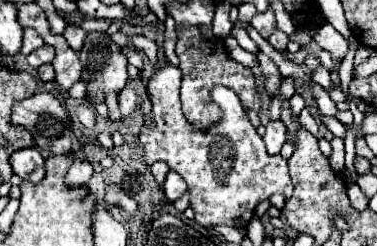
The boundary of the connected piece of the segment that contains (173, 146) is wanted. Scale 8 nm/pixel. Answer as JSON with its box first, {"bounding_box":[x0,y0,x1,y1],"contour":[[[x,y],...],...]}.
{"bounding_box":[139,63,291,229],"contour":[[[165,63],[147,79],[147,93],[153,105],[157,131],[141,131],[139,147],[143,149],[141,157],[147,165],[163,159],[185,179],[187,187],[191,189],[195,221],[207,229],[215,229],[219,225],[247,227],[255,213],[255,207],[261,201],[265,201],[273,193],[291,197],[291,177],[287,171],[287,161],[281,155],[271,157],[265,153],[263,139],[251,125],[239,97],[223,85],[213,85],[211,101],[219,107],[223,115],[207,129],[199,129],[189,123],[181,111],[179,85],[181,71],[171,63]]]}

